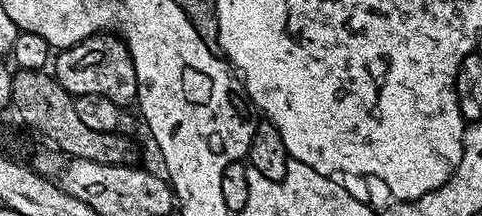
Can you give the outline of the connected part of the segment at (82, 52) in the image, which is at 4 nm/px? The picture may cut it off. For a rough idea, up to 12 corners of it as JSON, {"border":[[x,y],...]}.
{"border":[[95,34],[53,58],[74,98],[138,99],[122,37]]}

